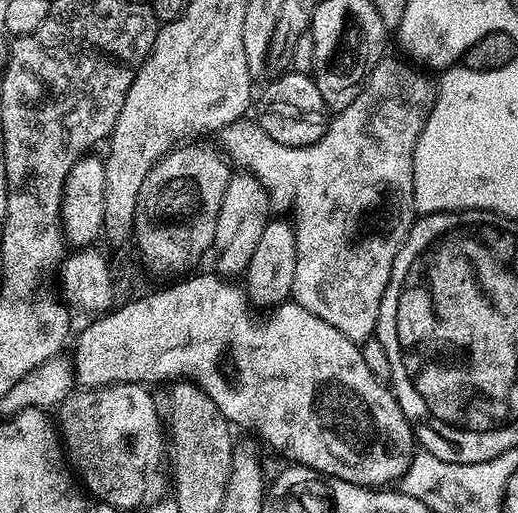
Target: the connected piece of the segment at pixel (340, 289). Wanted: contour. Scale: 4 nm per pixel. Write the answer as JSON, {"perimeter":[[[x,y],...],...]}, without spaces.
{"perimeter":[[[384,56],[379,59],[379,63],[371,69],[367,76],[367,81],[363,83],[363,89],[359,91],[357,100],[349,104],[349,108],[338,111],[330,119],[327,131],[321,136],[319,142],[314,142],[308,146],[286,146],[277,144],[266,134],[266,132],[254,121],[240,120],[231,123],[230,133],[235,133],[235,142],[243,146],[243,166],[242,169],[256,178],[260,185],[267,190],[267,197],[271,203],[272,211],[287,210],[290,206],[295,206],[295,240],[297,242],[297,272],[293,272],[293,288],[291,293],[294,301],[300,306],[304,306],[313,316],[325,320],[325,324],[333,324],[337,332],[341,332],[350,342],[361,344],[366,338],[372,337],[376,333],[379,325],[379,313],[381,312],[381,300],[385,296],[385,288],[389,284],[389,276],[393,268],[393,260],[401,248],[401,244],[407,238],[411,230],[411,224],[416,217],[415,197],[413,196],[413,152],[417,140],[421,136],[423,126],[431,114],[431,105],[435,102],[437,86],[422,74],[422,69],[416,68],[410,61],[398,62],[395,58]]]}

